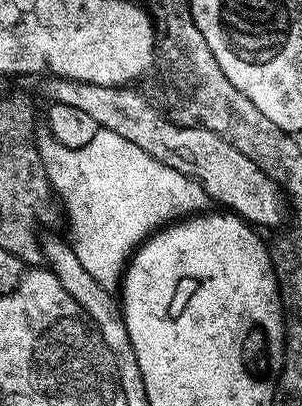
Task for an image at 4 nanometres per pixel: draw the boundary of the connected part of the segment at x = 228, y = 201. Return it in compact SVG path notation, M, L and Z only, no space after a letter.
M53 76L47 79L42 90L50 97L51 103L72 104L72 108L88 112L99 128L124 136L124 140L136 144L136 148L144 148L148 156L168 164L168 168L176 168L190 178L197 178L211 199L224 202L229 211L245 218L255 227L281 224L284 195L278 183L216 132L203 126L178 125L130 86L93 86L87 82L72 82L69 78Z

